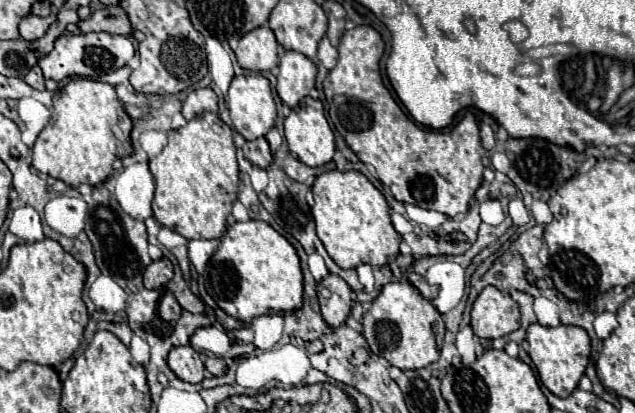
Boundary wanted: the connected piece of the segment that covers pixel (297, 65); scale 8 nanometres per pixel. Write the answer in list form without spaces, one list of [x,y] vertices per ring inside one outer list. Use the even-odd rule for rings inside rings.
[[[285,50],[277,68],[277,94],[291,108],[315,88],[317,66],[305,54]]]

